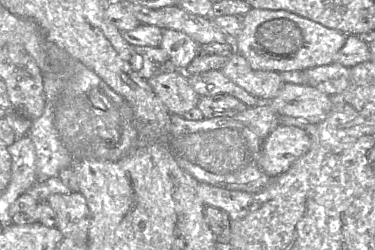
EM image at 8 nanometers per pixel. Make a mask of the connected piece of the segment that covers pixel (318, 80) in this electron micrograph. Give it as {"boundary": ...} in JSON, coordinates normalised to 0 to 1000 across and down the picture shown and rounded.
{"boundary":[[[901,252],[845,264],[808,280],[813,340],[827,340],[883,384],[923,356],[933,276]]]}

